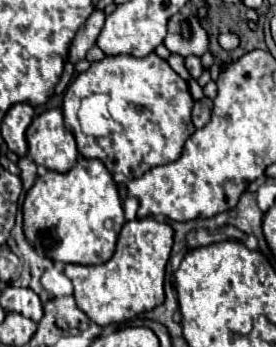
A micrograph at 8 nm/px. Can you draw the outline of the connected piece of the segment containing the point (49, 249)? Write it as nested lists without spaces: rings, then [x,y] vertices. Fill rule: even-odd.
[[[79,157],[69,173],[47,171],[23,199],[23,231],[43,257],[61,263],[101,265],[113,257],[125,215],[117,185],[99,159]]]

